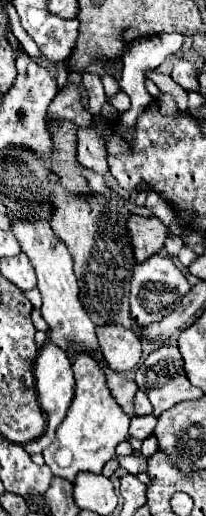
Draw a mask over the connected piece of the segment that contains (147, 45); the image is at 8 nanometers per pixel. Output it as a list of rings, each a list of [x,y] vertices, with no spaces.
[[[163,33],[157,36],[149,36],[149,38],[137,38],[131,44],[127,44],[125,52],[123,52],[123,74],[119,80],[119,86],[123,92],[127,92],[131,96],[131,108],[127,112],[123,112],[117,125],[114,128],[114,133],[120,137],[130,140],[134,133],[134,125],[137,117],[145,110],[145,108],[153,100],[152,96],[145,88],[145,80],[147,80],[147,72],[155,70],[161,66],[163,58],[175,54],[181,49],[185,36],[180,33]]]

